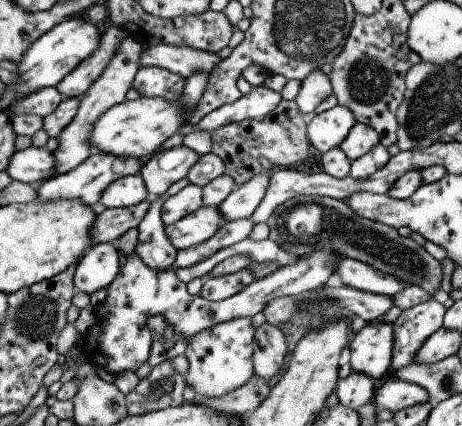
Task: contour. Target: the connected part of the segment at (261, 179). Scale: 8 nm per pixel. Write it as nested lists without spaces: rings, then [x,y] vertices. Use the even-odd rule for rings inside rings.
[[[270,173],[257,174],[235,187],[218,205],[224,222],[249,218],[265,195]]]

